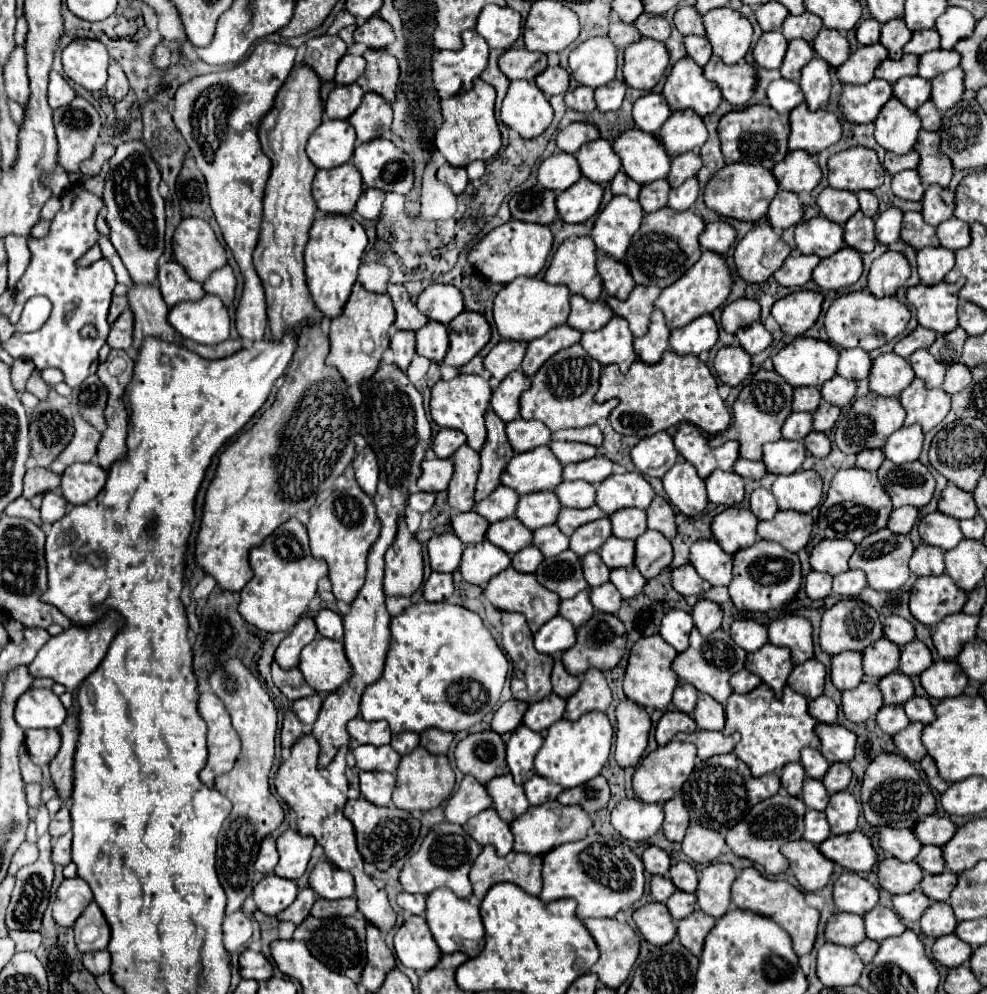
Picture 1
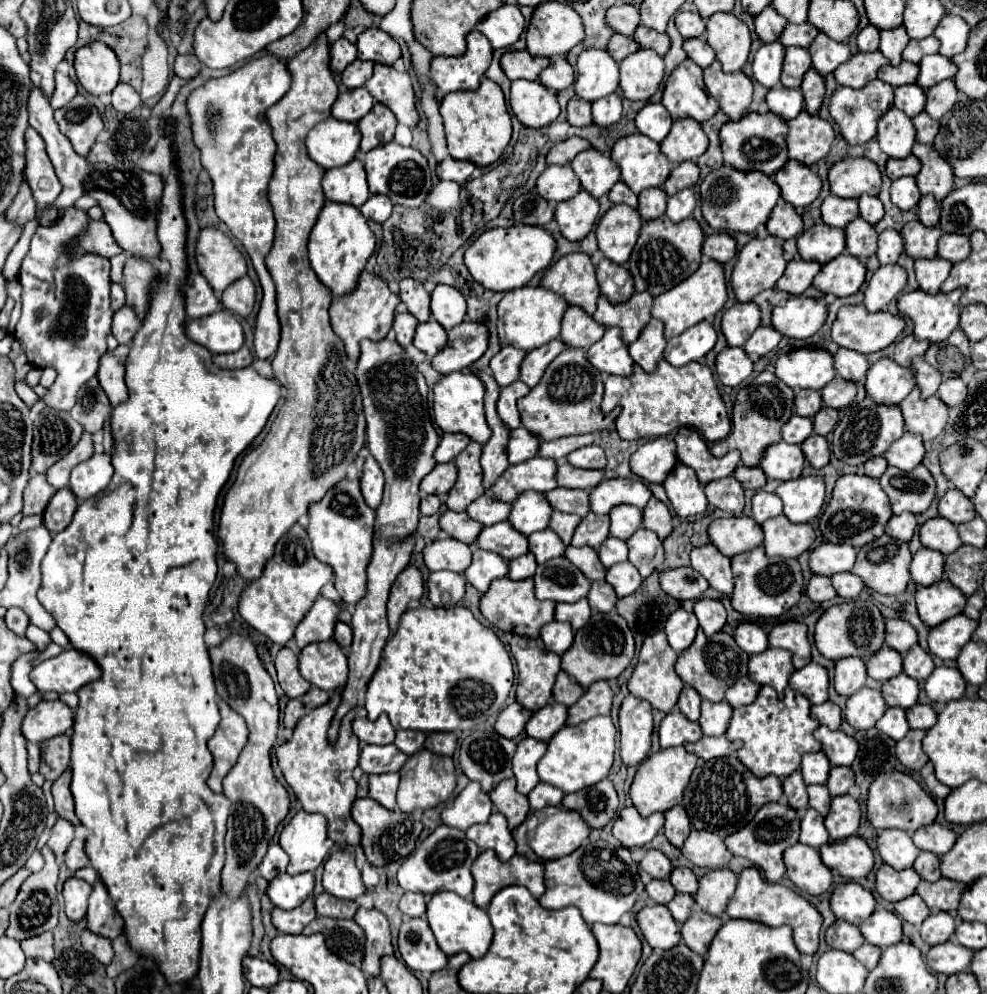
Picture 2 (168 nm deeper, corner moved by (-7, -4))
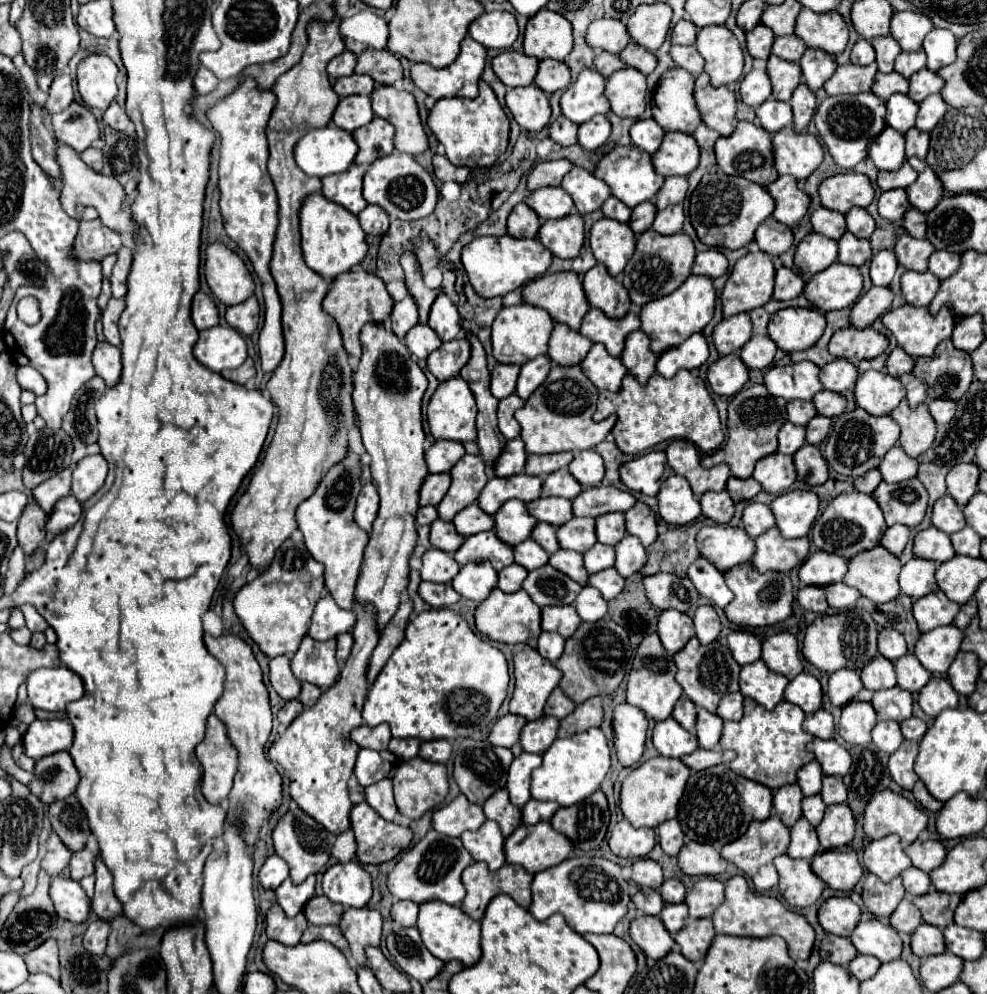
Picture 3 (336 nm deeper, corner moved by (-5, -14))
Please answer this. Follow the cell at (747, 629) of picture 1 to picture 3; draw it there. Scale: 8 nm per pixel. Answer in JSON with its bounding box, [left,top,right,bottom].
[727,632,761,666]

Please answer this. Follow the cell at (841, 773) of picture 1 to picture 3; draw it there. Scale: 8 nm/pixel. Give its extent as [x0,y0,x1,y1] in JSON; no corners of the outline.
[821,776,847,804]

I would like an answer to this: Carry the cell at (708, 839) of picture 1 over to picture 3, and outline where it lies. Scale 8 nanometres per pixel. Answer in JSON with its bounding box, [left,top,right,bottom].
[677,842,727,876]

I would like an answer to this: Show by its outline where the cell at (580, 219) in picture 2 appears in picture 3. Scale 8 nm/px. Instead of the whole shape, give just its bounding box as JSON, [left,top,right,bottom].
[539,214,585,260]

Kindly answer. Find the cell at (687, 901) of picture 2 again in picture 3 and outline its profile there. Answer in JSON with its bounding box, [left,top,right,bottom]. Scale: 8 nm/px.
[659,902,689,936]

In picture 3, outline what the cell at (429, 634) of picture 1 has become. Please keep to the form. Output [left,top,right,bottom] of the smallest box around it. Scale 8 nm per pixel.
[363,610,509,740]

